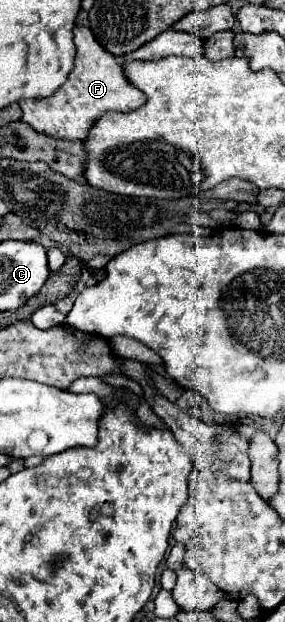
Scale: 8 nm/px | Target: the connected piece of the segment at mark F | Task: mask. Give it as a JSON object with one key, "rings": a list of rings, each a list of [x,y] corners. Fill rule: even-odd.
{"rings":[[[77,26],[77,56],[75,68],[69,74],[67,82],[45,100],[21,100],[19,106],[23,110],[23,122],[29,124],[35,132],[47,134],[51,138],[63,140],[85,140],[89,138],[89,130],[105,112],[129,112],[145,104],[145,94],[135,88],[123,74],[123,64],[113,54],[105,52],[101,44],[93,38],[89,28]]]}

